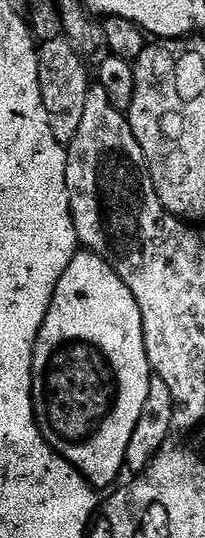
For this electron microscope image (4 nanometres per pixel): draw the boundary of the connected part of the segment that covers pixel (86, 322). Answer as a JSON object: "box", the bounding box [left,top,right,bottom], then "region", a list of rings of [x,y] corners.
{"box":[33,250,150,490],"region":[[[79,250],[57,280],[55,294],[33,347],[33,411],[37,413],[41,437],[98,490],[104,490],[108,484],[116,485],[117,475],[125,468],[127,442],[131,442],[135,422],[139,422],[139,414],[143,414],[150,375],[143,318],[135,294],[127,290],[127,282],[119,278],[105,257]]]}

